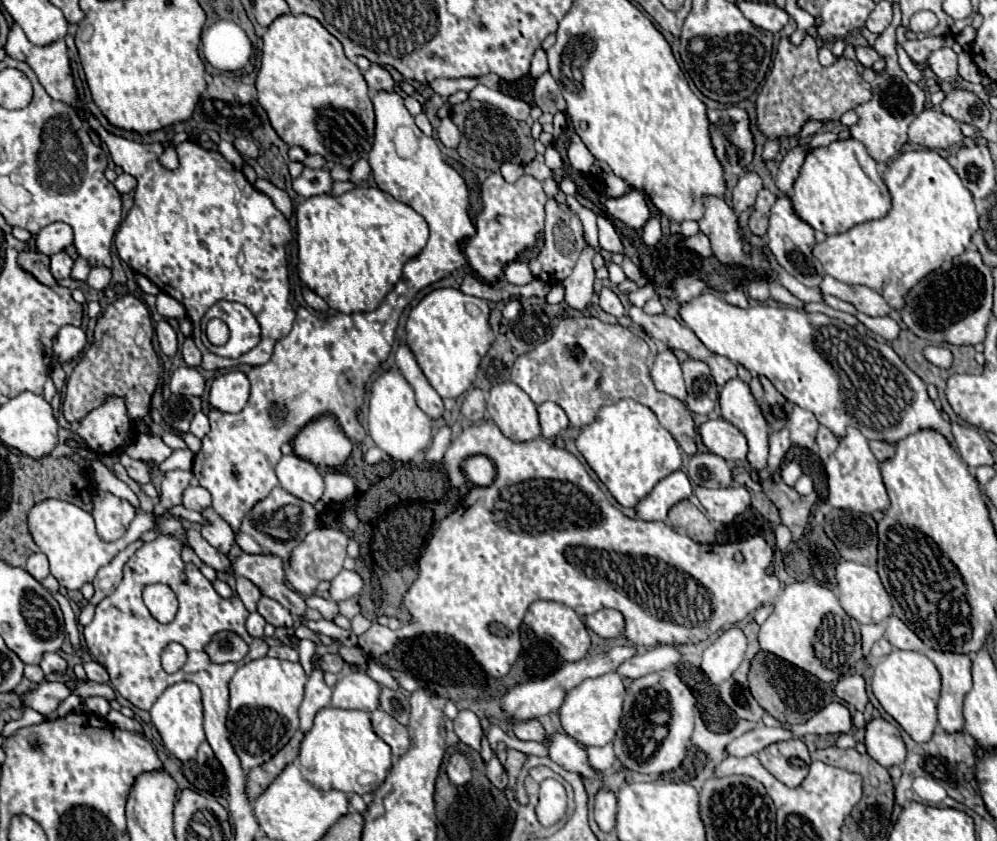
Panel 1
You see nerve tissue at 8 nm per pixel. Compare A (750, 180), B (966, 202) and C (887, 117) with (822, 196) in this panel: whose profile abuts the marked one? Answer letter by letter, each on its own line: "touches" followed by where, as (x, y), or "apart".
A: apart
B: touches (870, 219)
C: touches (866, 150)

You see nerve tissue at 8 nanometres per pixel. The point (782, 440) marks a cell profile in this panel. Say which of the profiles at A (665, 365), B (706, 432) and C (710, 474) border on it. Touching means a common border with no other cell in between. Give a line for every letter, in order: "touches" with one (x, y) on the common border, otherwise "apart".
A: apart
B: apart
C: apart

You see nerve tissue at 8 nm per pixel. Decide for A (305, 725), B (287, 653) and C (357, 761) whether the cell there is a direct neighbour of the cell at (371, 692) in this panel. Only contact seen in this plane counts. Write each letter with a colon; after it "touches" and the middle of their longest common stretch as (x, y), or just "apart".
A: touches (331, 696)
B: apart
C: touches (350, 708)

